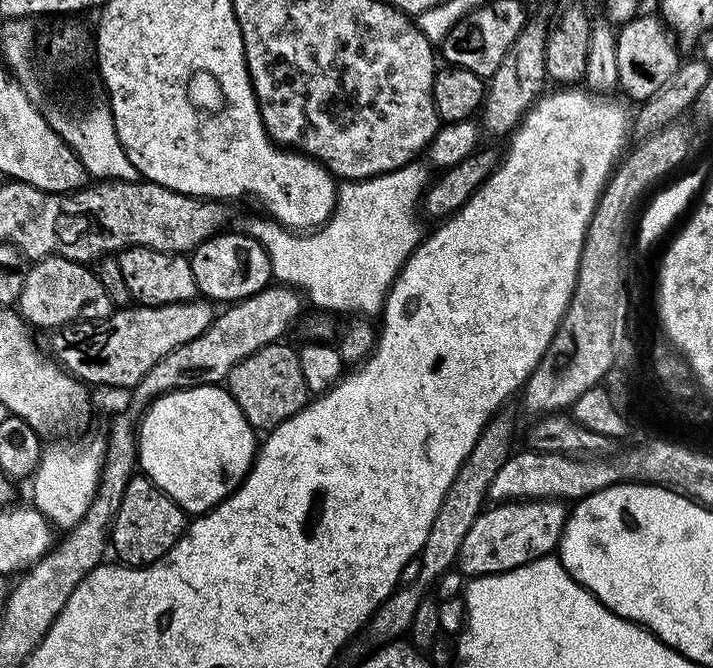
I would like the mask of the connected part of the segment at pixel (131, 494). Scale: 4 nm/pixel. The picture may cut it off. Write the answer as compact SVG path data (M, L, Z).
M143 474L133 475L132 481L122 494L120 509L112 522L110 548L117 552L125 565L133 568L145 568L154 564L177 544L184 534L186 514L158 486L149 482Z

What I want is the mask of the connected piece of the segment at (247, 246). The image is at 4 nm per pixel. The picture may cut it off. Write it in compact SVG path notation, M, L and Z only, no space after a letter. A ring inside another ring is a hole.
M221 231L219 234L209 237L208 240L204 240L197 248L191 251L190 259L194 270L194 282L196 283L197 293L205 301L217 302L216 300L221 300L221 305L229 306L237 301L246 300L252 295L258 294L271 285L274 279L267 250L259 244L258 240L252 236L245 236L243 232L226 231Z

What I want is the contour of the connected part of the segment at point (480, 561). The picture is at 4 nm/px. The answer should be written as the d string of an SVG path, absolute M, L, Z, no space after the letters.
M541 498L504 502L492 506L490 510L483 509L462 540L456 563L460 574L473 579L491 576L551 555L560 543L567 520L568 510L563 506L557 499Z

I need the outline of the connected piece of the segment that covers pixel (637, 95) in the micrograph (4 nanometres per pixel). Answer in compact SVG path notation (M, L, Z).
M639 14L619 27L616 37L616 66L619 89L629 101L641 104L651 99L674 76L681 65L677 43L657 16Z

